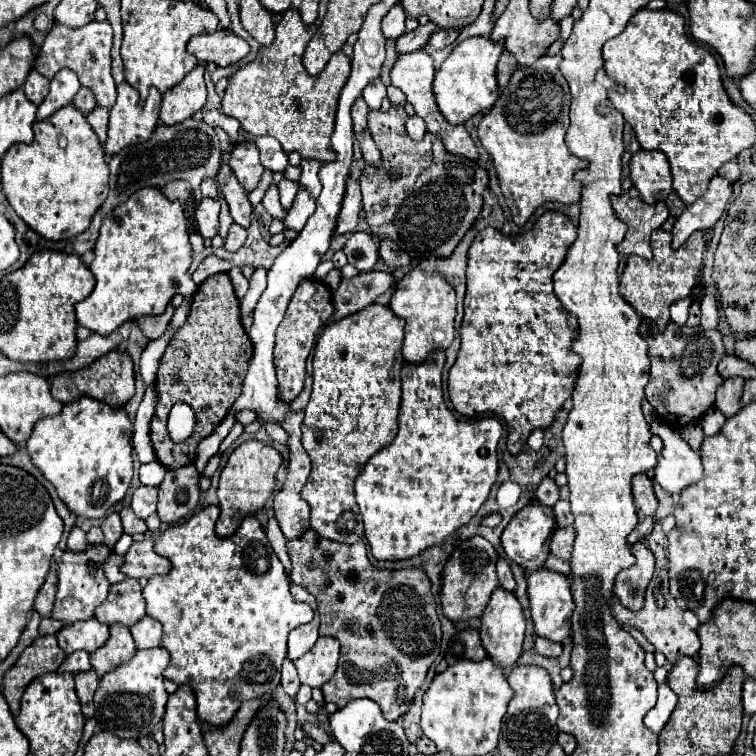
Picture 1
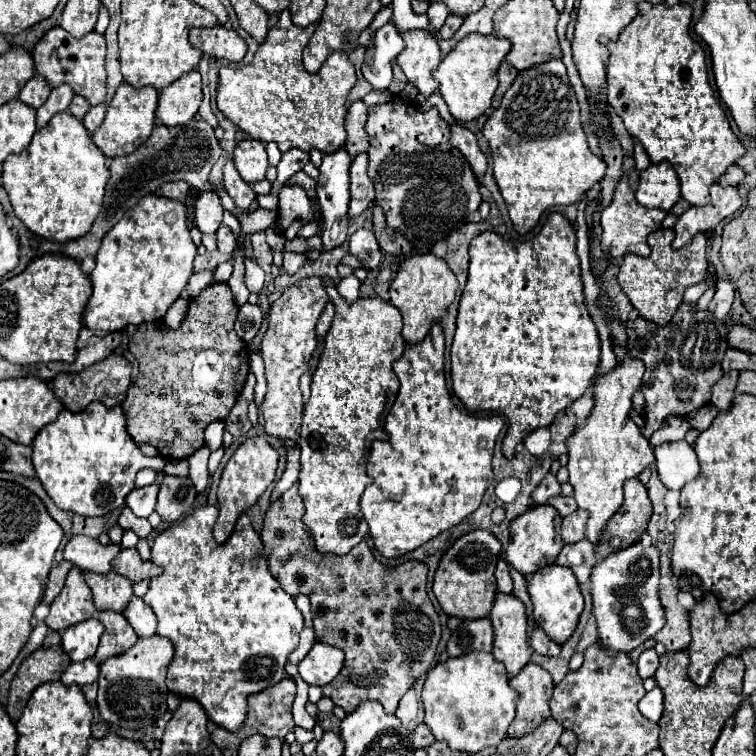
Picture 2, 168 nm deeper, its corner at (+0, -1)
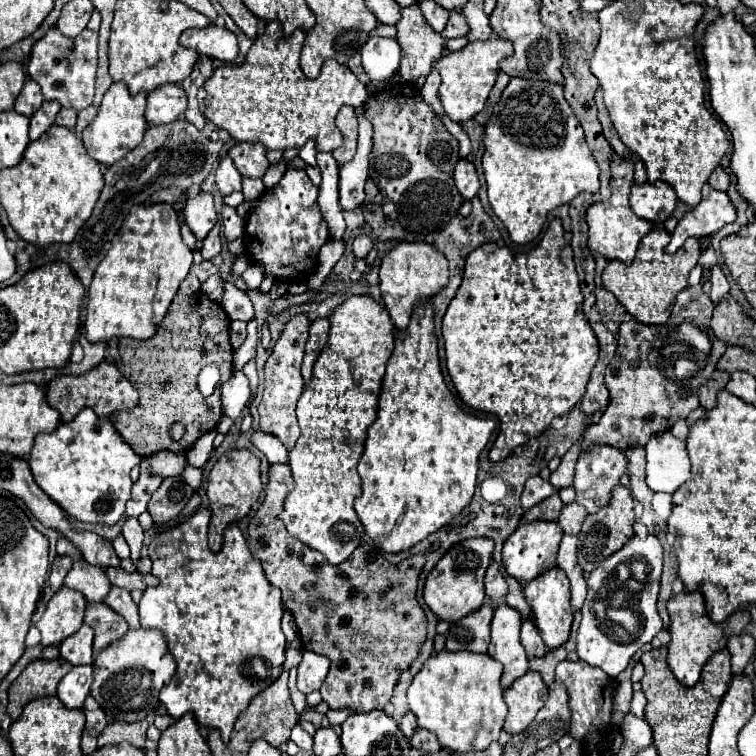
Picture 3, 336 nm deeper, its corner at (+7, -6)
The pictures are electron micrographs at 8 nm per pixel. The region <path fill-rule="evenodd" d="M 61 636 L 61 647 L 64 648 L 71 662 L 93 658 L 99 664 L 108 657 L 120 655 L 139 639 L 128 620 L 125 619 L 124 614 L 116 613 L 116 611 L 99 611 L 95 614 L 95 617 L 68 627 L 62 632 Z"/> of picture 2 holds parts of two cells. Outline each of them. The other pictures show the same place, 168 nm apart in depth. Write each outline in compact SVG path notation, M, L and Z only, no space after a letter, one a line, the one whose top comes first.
M99 611L95 614L95 619L104 626L104 632L93 658L96 663L101 664L108 657L120 655L139 639L123 613Z
M95 617L86 619L62 632L61 647L64 648L71 662L94 658L102 632L104 632L104 626L98 619Z

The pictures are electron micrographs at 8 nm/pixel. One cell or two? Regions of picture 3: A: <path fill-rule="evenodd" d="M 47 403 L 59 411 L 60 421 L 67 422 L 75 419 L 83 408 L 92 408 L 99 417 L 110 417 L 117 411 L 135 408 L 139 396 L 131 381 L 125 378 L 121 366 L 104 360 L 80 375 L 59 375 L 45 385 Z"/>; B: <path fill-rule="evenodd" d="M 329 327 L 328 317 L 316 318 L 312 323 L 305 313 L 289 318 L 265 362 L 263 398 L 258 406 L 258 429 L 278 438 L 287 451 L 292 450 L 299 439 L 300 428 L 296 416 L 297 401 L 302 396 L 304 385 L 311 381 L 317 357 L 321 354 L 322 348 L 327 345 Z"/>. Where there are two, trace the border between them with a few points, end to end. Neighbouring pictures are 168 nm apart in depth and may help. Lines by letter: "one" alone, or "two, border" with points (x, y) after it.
A: one
B: two, border (312, 323), (307, 332), (304, 353), (299, 368), (304, 384)

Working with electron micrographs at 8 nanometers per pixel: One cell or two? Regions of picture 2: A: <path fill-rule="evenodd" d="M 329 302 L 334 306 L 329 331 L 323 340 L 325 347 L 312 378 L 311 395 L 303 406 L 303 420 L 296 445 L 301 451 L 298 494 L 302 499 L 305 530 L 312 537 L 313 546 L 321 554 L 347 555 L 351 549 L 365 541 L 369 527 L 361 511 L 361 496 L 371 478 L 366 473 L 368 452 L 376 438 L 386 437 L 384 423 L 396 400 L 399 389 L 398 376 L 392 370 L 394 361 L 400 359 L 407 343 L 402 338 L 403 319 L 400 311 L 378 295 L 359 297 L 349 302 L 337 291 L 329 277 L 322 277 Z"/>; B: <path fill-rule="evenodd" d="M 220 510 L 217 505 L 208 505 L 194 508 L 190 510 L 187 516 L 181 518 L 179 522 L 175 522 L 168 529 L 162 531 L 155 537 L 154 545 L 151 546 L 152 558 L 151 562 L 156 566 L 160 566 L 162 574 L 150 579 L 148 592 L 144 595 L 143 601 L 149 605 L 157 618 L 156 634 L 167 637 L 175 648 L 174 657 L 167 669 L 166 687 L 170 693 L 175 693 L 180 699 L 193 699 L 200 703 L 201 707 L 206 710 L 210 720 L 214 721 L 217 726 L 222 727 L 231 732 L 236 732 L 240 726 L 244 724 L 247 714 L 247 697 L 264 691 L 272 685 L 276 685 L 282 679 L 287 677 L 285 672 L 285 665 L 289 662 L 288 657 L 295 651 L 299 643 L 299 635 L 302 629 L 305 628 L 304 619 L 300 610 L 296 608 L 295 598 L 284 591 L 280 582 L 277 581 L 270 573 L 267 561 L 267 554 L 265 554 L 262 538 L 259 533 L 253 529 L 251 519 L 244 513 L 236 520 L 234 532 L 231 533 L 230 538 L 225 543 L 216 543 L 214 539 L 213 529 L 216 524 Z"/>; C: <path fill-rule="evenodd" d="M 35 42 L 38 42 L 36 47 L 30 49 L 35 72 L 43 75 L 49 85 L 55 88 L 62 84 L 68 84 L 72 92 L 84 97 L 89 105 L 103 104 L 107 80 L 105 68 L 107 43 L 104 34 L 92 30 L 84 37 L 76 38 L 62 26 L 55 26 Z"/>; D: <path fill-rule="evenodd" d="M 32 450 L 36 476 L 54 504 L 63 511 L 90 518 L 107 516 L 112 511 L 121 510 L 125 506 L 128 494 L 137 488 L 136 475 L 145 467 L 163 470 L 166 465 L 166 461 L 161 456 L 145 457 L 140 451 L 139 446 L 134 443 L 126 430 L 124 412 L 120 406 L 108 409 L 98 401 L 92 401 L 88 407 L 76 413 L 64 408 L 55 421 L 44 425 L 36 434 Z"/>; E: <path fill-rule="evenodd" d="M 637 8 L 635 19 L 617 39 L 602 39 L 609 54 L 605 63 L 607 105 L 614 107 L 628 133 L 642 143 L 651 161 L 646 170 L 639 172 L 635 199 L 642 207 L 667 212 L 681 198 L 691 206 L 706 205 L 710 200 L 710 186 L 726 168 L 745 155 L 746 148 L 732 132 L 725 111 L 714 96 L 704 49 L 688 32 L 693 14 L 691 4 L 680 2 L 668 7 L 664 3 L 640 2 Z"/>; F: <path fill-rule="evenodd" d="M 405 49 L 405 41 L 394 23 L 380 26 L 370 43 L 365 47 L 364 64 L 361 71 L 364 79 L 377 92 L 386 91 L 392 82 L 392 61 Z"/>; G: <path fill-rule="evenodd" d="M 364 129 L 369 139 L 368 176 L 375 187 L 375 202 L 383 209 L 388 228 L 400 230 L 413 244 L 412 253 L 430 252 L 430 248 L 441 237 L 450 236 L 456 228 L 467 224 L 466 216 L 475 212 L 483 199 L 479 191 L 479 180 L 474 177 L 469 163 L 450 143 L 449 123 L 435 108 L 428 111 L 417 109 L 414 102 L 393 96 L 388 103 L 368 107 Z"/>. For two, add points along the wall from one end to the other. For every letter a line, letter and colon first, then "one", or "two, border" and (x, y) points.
A: one
B: one
C: one
D: one
E: two, border (651, 164), (664, 160), (671, 164), (679, 181), (681, 197)
F: one
G: one

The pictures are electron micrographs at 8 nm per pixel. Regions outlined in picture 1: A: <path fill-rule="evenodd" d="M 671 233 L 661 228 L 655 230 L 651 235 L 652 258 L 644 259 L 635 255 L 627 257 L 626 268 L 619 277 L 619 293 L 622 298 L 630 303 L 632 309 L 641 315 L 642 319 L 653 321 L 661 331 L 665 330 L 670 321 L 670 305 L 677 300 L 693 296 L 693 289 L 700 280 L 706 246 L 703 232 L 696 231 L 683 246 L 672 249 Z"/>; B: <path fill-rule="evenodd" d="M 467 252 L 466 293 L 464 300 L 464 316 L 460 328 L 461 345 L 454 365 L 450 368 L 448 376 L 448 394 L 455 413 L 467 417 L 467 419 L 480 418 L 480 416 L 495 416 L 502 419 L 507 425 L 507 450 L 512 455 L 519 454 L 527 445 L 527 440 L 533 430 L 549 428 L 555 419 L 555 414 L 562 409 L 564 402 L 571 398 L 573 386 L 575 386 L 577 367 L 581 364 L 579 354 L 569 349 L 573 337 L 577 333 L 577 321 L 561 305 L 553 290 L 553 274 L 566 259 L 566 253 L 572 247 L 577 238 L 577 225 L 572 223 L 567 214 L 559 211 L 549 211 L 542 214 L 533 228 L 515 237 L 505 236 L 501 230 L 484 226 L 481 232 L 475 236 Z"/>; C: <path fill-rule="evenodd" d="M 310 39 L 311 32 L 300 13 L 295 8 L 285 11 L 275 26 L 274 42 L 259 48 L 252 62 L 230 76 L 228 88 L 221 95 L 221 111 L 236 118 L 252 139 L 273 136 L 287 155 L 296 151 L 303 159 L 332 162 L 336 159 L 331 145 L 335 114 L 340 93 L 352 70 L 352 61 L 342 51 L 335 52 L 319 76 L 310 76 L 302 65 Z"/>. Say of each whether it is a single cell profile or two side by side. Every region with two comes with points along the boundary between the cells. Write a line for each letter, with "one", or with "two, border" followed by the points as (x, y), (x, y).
A: one
B: one
C: one

